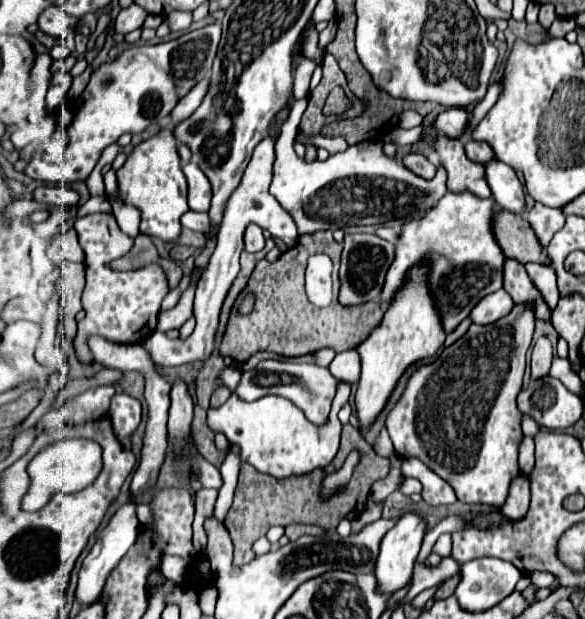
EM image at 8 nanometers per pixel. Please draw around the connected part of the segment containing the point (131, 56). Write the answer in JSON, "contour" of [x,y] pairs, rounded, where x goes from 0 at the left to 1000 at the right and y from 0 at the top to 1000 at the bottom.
{"contour":[[[376,34],[338,50],[325,50],[311,63],[270,73],[229,73],[215,79],[198,99],[164,111],[140,150],[144,163],[133,173],[126,195],[113,205],[116,234],[103,250],[80,254],[75,231],[82,229],[82,223],[75,223],[48,263],[62,265],[62,270],[48,267],[44,283],[68,292],[144,292],[168,263],[174,241],[188,231],[198,231],[205,218],[243,215],[253,202],[291,189],[301,166],[359,118],[373,69]]]}

